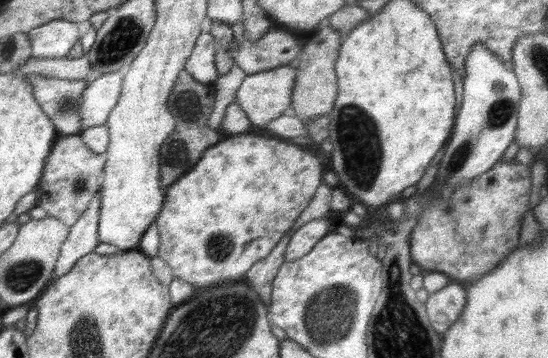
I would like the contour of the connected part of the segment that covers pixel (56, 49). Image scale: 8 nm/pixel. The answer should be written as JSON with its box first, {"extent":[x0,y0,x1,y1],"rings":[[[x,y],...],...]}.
{"extent":[27,20,82,59],"rings":[[[53,20],[27,32],[31,56],[35,59],[51,59],[68,56],[73,45],[78,43],[82,28],[73,21]]]}

